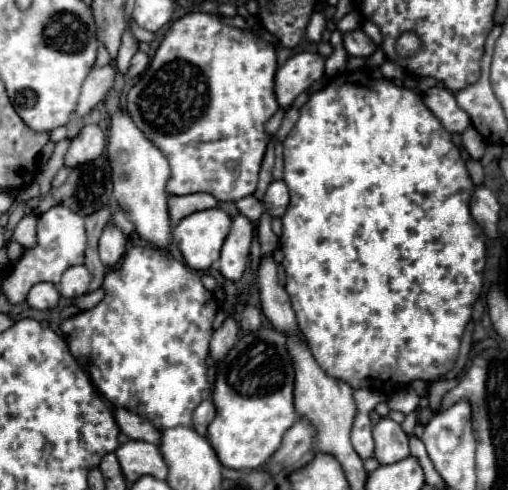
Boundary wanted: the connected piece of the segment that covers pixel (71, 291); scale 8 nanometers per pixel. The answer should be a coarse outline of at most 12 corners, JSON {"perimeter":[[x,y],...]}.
{"perimeter":[[86,265],[70,267],[60,281],[60,295],[88,293],[90,271]]}

